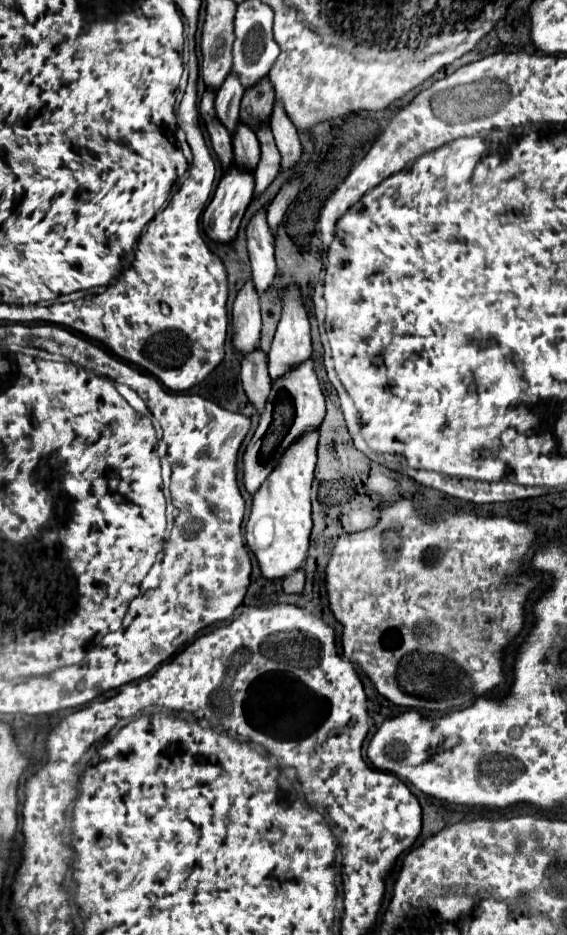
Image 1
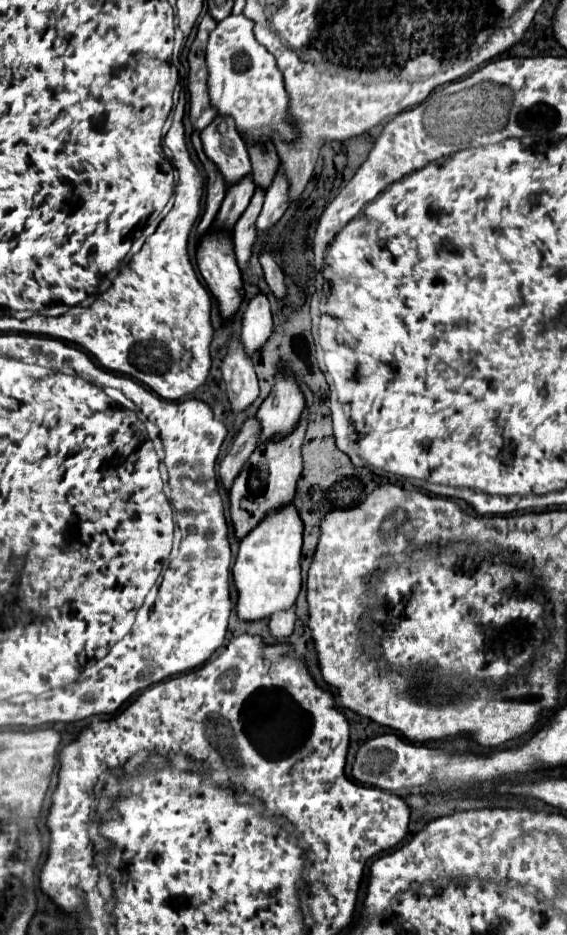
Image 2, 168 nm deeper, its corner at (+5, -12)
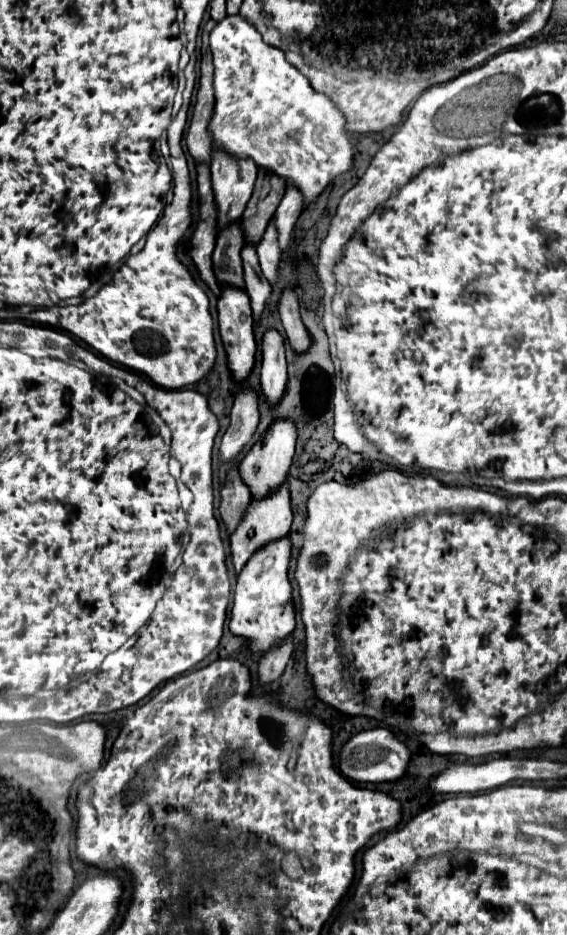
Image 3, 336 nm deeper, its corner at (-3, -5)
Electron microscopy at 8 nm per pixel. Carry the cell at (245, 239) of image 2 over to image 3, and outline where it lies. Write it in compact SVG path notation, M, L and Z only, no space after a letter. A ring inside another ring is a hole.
M243 247L241 257L243 257L243 269L245 269L245 289L251 297L253 317L259 319L271 295L271 285L267 283L267 279L263 279L263 271L259 271L259 257L255 247Z

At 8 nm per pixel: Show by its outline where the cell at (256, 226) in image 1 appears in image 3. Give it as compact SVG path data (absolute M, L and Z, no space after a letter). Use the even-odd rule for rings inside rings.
M269 329L269 331L263 333L261 353L263 353L263 365L261 365L261 395L265 395L271 405L275 405L275 403L279 403L281 395L285 393L285 385L287 385L285 341L283 341L283 335L277 329Z

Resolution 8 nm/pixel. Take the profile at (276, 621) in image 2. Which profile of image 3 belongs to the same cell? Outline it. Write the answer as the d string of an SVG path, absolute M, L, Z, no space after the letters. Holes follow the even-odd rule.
M293 635L283 639L283 643L271 647L271 651L267 651L267 655L261 657L261 661L259 661L259 679L265 681L265 683L279 679L279 675L283 673L291 653L293 653Z

